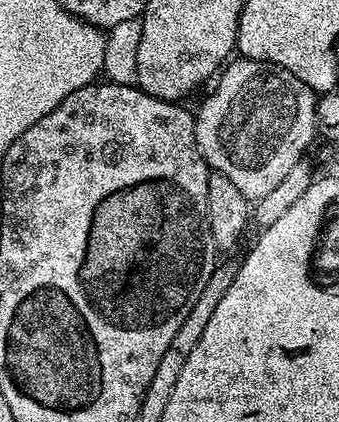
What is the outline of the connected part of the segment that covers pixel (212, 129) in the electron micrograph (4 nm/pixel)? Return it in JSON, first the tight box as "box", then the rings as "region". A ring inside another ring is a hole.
{"box":[194,57,319,199],"region":[[[241,57],[231,58],[223,66],[213,87],[214,92],[194,115],[194,132],[200,153],[211,172],[228,177],[228,181],[232,181],[232,185],[236,185],[246,199],[263,199],[276,185],[280,185],[292,165],[307,154],[314,135],[316,139],[319,96],[304,81],[300,81],[300,77],[288,73],[288,69],[277,67],[275,63]]]}

